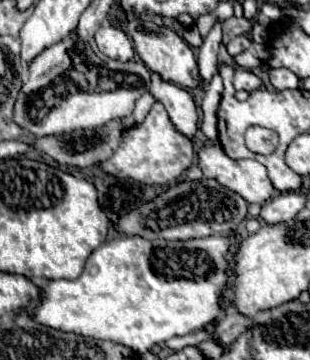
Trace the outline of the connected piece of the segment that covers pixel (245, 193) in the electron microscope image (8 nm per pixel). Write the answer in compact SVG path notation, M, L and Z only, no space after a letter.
M206 143L204 147L200 147L198 151L198 165L204 173L204 177L208 179L216 179L220 185L226 185L228 189L234 189L238 195L242 195L248 203L264 203L272 197L274 187L270 185L266 167L262 163L258 163L256 159L230 159L222 147L218 143Z

